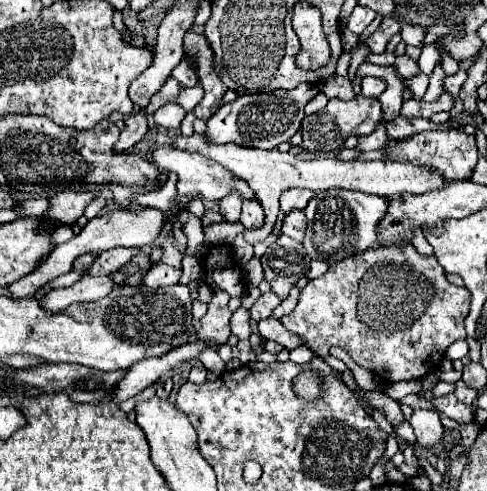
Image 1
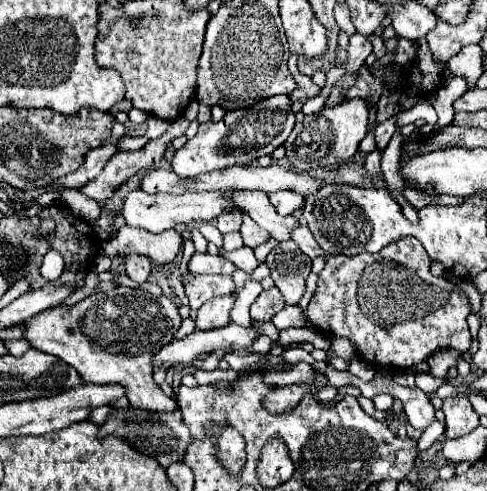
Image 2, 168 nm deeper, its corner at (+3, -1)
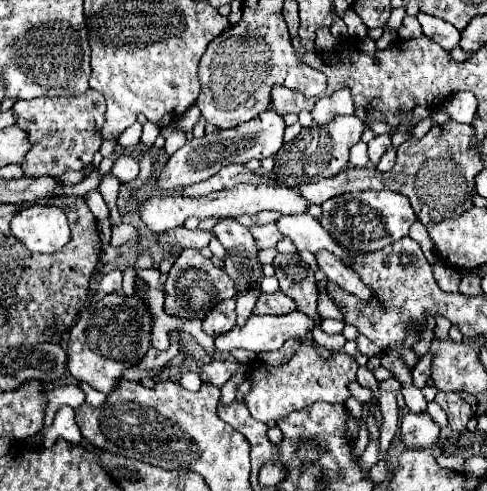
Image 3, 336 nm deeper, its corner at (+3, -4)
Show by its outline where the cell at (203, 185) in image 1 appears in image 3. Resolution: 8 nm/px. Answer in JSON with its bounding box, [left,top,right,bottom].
[276,214,350,262]

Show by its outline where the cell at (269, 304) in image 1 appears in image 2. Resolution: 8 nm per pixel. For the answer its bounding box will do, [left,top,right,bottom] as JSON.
[250,287,284,321]

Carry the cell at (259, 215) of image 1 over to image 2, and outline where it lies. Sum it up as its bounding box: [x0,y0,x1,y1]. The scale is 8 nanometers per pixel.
[242,215,270,249]

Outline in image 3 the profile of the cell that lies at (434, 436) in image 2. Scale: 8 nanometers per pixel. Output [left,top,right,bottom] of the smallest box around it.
[426,402,448,428]

